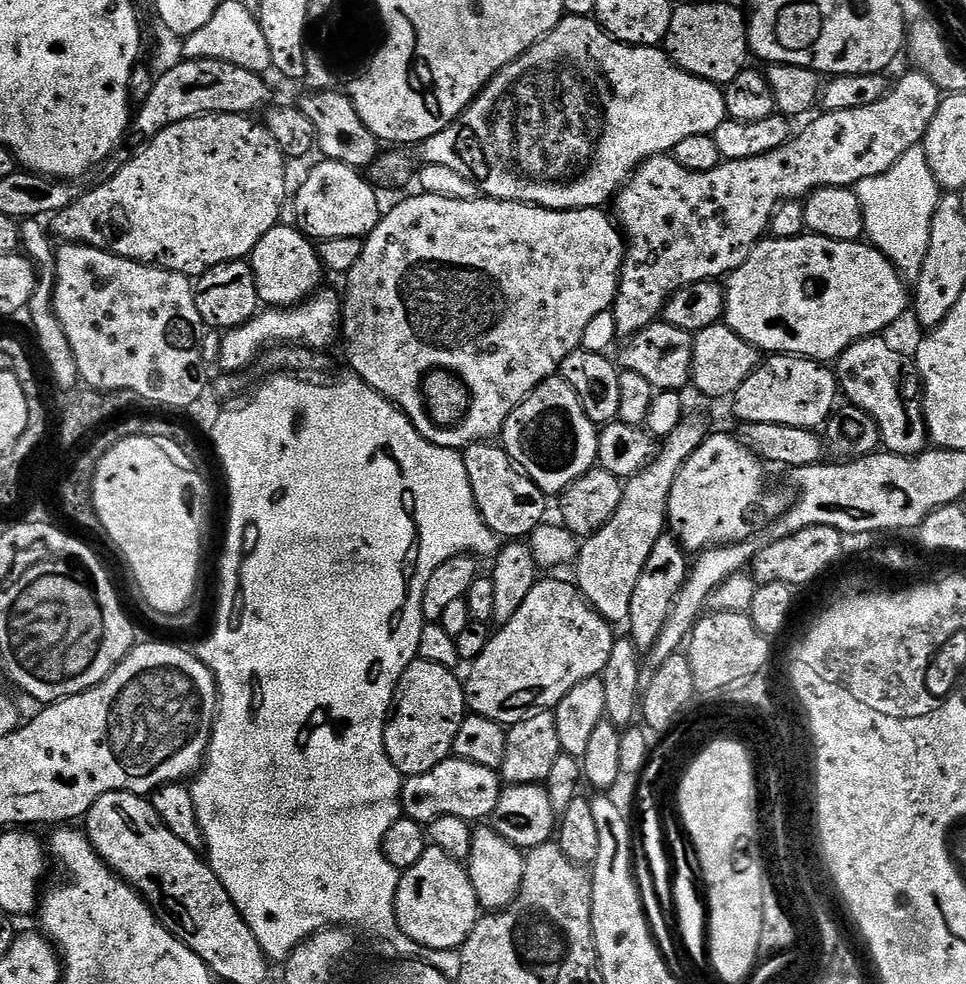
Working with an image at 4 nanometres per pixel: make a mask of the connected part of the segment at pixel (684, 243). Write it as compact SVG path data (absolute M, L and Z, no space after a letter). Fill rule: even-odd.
M911 71L897 84L895 81L894 87L872 106L858 106L858 110L821 111L817 120L809 119L809 124L797 136L795 133L785 144L778 146L778 150L765 156L726 160L714 166L714 170L705 172L678 166L671 154L652 156L639 164L614 197L614 216L625 242L616 301L610 309L614 314L617 337L633 336L638 330L646 330L646 326L656 323L661 319L665 304L679 288L703 280L719 281L738 270L769 231L772 214L782 201L800 200L815 188L852 188L866 178L890 170L906 150L921 147L930 122L934 122L934 114L938 114L942 93L930 78L926 78L926 74Z

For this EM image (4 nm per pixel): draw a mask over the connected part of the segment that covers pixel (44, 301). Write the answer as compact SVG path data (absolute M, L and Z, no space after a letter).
M25 220L20 226L20 243L23 255L27 256L38 269L34 294L30 294L30 302L26 316L32 319L32 328L36 331L36 344L52 371L52 380L60 388L72 388L81 383L78 362L74 362L74 350L70 350L70 338L66 338L66 330L62 330L62 322L56 317L56 254L53 237L47 227L43 228L40 220Z

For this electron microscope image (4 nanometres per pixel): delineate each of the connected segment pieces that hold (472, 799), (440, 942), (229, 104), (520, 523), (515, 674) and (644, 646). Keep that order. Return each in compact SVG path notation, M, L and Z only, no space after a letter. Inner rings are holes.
M449 758L426 774L407 777L400 789L400 807L407 819L425 826L434 818L443 816L462 818L469 822L484 822L498 806L501 791L502 780L497 769Z
M431 846L425 847L422 858L414 862L414 866L403 869L400 885L396 891L396 925L402 934L420 950L458 950L466 942L466 938L474 930L476 921L480 919L482 909L474 894L474 886L468 877L467 867L461 861L450 858L444 850Z
M182 59L172 70L159 73L151 81L150 95L146 97L146 102L142 102L135 109L130 121L130 131L126 140L129 145L132 143L132 149L128 149L128 146L117 148L100 165L99 175L107 178L118 174L122 166L126 166L126 162L132 160L134 153L141 152L150 142L154 142L154 138L158 138L162 130L183 120L213 114L256 114L259 108L267 109L273 103L272 88L264 80L267 79L261 73L242 70L242 66L234 66L230 62Z
M496 442L472 444L463 449L462 455L470 478L470 490L474 490L474 502L486 526L490 526L496 536L508 542L528 538L535 528L545 523L549 497L525 472L521 472L503 446Z
M544 578L537 579L534 590L530 590L530 594L526 594L526 602L522 602L522 606L518 606L518 614L514 614L514 618L510 618L510 622L499 625L496 637L481 650L476 656L476 661L472 664L472 669L468 672L468 677L463 677L462 683L464 686L464 703L469 713L481 716L482 718L490 718L494 722L511 726L524 719L525 716L537 710L552 710L558 702L562 702L562 698L566 698L566 694L574 686L578 686L578 682L583 680L591 680L599 677L600 673L604 671L606 666L606 658L612 649L612 641L614 639L613 625L604 620L596 611L588 605L588 601L580 593L580 589L576 587L575 583L564 580L544 580Z
M665 534L658 538L658 542L654 542L654 550L650 550L650 558L646 558L646 566L642 566L638 586L634 586L634 594L630 598L630 614L626 621L627 635L638 649L647 650L654 646L672 609L672 603L678 598L684 579L688 577L689 567L689 557L676 543L675 536Z

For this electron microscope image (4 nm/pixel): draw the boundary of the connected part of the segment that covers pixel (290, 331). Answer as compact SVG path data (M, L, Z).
M326 288L313 293L301 304L291 308L268 308L257 313L242 327L227 329L218 348L218 364L226 374L238 374L257 355L275 346L301 346L325 351L339 337L343 323L343 303L339 293Z

